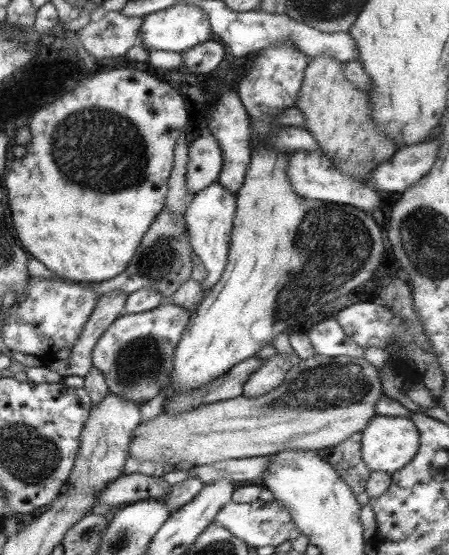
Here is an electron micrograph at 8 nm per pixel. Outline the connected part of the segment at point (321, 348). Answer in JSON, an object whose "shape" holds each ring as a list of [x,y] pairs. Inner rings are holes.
{"shape":[[[334,318],[318,322],[310,328],[307,338],[315,355],[328,358],[352,357],[362,358],[365,350],[357,346],[340,329]]]}

